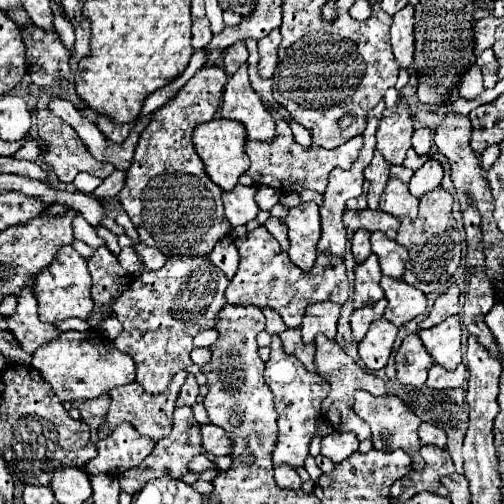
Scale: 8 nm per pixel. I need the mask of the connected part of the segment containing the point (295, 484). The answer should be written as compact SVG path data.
M278 465L274 467L274 481L276 485L280 485L282 489L300 489L302 487L302 479L298 477L296 471L292 471L288 465Z

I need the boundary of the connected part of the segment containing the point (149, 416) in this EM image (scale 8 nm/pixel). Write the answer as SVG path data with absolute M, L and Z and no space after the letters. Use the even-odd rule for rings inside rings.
M180 371L174 375L170 387L166 393L162 395L148 395L136 381L134 383L128 383L128 385L122 385L122 387L116 387L110 391L110 397L112 397L112 403L110 403L110 409L104 417L104 423L100 425L98 429L98 437L104 439L112 433L112 429L120 423L130 423L132 427L136 427L136 431L142 435L142 437L148 437L152 441L160 441L164 439L166 435L170 435L172 431L172 413L174 413L174 405L176 405L176 399L178 399L178 391L182 387L182 383L186 381L188 373L186 371Z

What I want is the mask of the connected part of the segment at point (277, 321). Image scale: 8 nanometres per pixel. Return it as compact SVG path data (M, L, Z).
M266 307L266 309L262 309L262 313L266 315L266 331L268 333L282 333L282 331L286 331L286 325L284 325L282 317L278 315L278 311Z

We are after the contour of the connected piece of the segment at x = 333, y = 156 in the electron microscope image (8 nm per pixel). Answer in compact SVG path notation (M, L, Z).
M272 111L272 117L276 119L276 139L274 143L262 143L262 141L248 141L244 151L250 157L250 177L254 179L254 185L258 187L274 187L274 189L282 189L282 191L304 191L304 189L314 189L318 193L324 193L326 183L328 183L328 175L332 169L340 167L340 169L350 169L352 163L358 159L360 149L364 145L364 137L356 135L350 141L346 141L344 145L336 147L336 149L304 149L300 147L290 131L290 125L286 121L280 119L280 115L276 111Z

